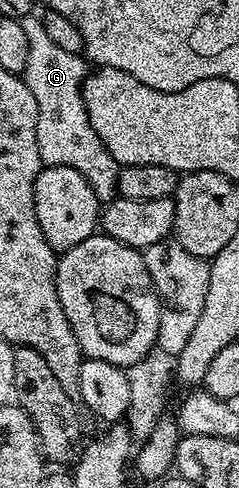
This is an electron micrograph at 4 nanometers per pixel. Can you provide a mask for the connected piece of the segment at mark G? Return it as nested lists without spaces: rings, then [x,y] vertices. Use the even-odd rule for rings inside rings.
[[[42,20],[23,21],[25,35],[29,35],[29,63],[21,75],[37,99],[37,147],[44,166],[68,165],[73,171],[81,171],[101,199],[116,192],[119,184],[119,162],[109,155],[105,143],[97,139],[97,131],[89,123],[89,115],[83,98],[83,80],[89,65],[80,54],[64,51],[45,32]]]

